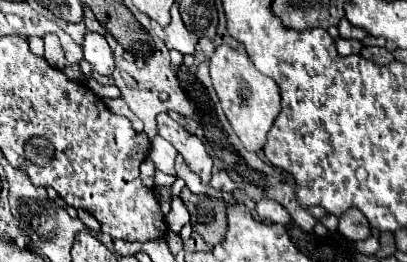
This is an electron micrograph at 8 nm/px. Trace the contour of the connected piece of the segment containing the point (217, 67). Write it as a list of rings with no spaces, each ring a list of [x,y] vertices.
[[[222,44],[210,56],[210,76],[214,90],[220,98],[222,110],[232,124],[236,136],[242,140],[244,148],[250,152],[260,152],[266,144],[266,132],[272,128],[274,118],[280,112],[280,90],[272,78],[264,76],[254,68],[248,54]]]

